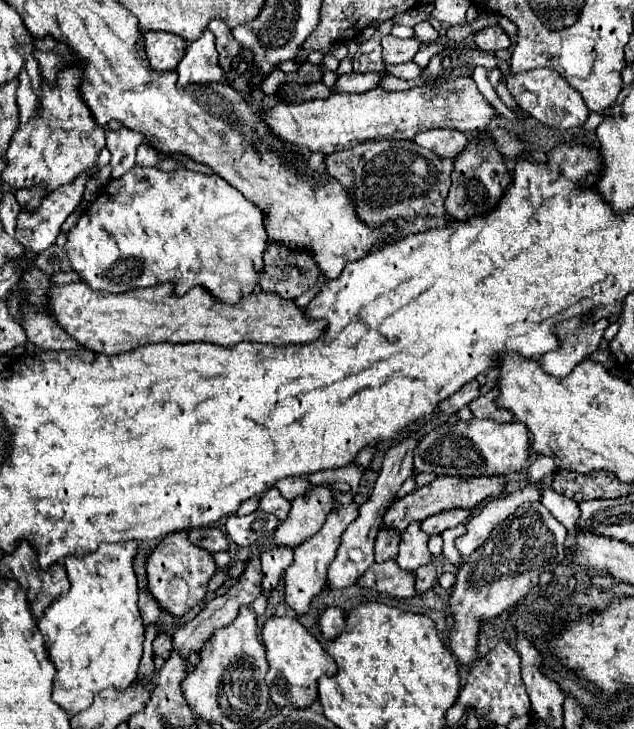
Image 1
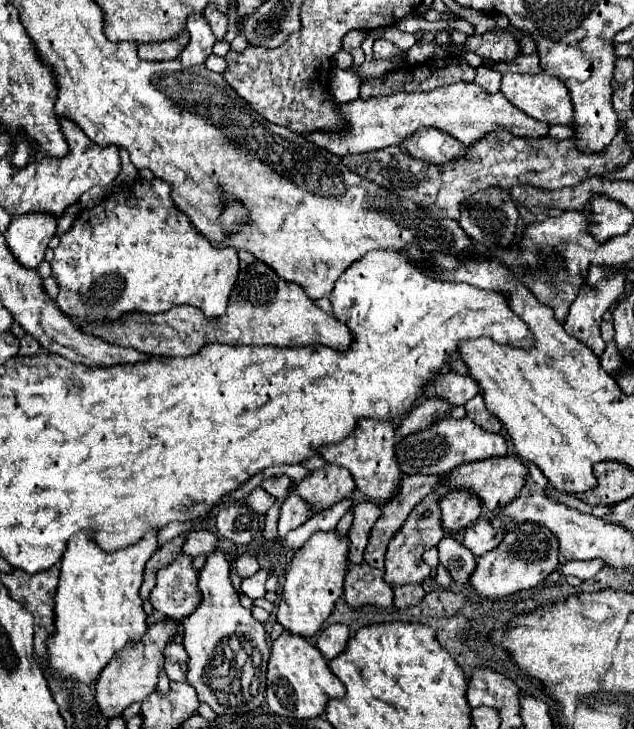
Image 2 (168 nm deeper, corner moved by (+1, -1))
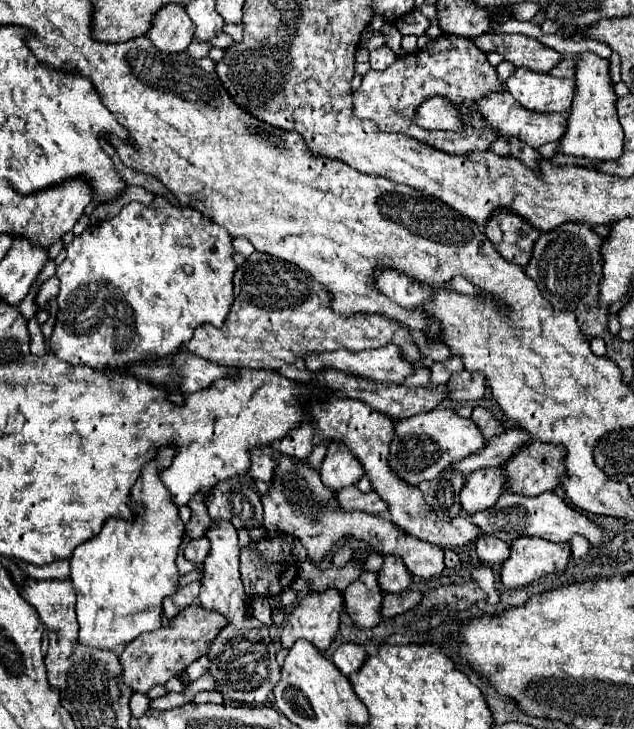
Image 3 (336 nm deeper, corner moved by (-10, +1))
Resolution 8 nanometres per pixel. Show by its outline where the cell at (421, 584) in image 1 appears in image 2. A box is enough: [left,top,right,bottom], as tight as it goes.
[394,583,424,607]

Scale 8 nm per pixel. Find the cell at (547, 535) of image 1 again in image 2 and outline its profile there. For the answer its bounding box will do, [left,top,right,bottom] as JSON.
[470,521,558,601]

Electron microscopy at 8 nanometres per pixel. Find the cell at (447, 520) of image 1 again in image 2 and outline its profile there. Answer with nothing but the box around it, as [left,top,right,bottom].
[440,493,482,535]

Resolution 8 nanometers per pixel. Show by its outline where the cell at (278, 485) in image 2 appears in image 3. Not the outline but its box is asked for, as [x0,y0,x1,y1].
[247,449,275,483]

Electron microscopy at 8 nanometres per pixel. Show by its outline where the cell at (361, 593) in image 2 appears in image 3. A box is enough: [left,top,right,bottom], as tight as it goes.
[343,573,383,629]

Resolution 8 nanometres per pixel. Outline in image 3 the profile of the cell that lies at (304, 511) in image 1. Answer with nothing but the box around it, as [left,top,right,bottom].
[319,441,363,489]

